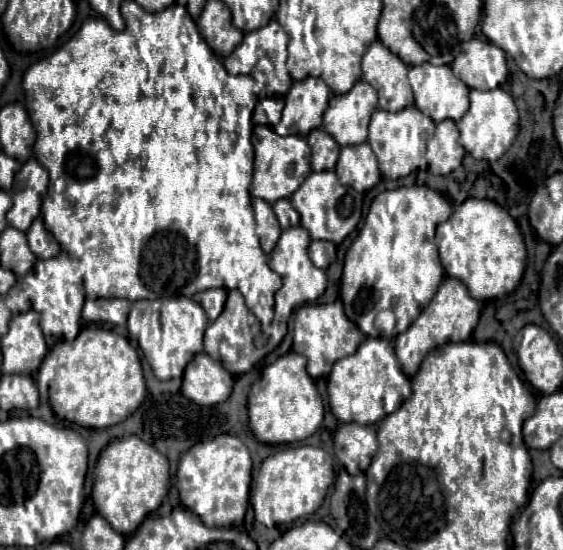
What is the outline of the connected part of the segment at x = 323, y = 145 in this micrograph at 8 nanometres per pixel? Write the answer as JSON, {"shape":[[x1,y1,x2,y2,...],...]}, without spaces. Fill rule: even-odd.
{"shape":[[315,129,311,131,311,135,307,135,307,143,311,147,313,171,335,169,341,147,335,143,335,139,331,139,331,135,327,135,323,129]]}

